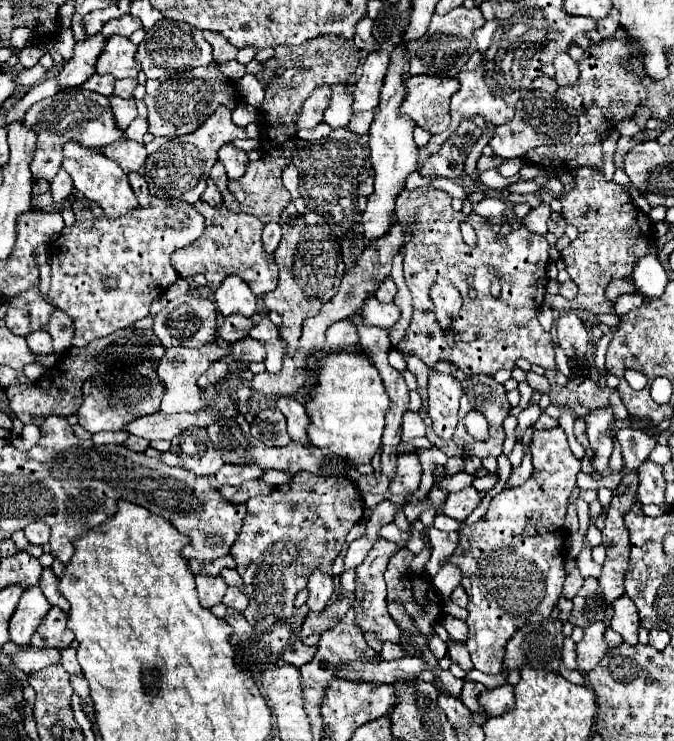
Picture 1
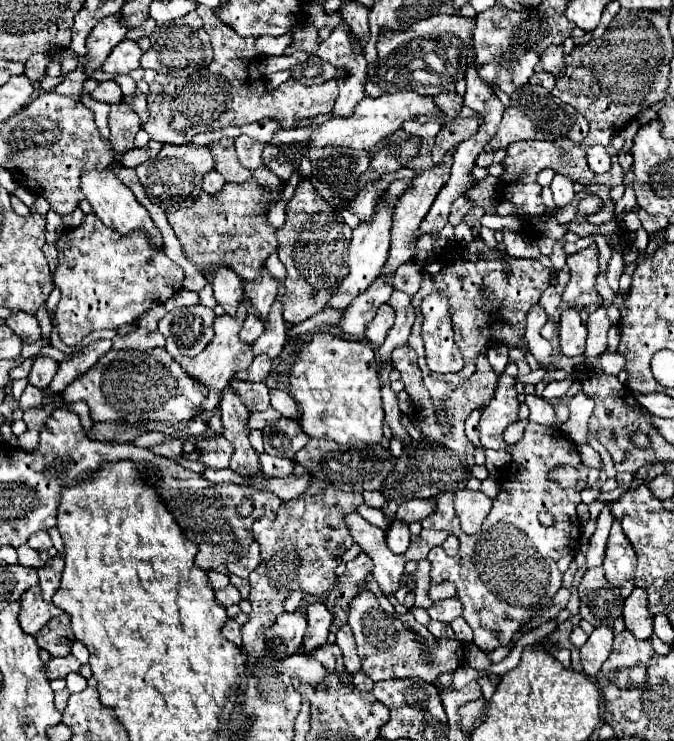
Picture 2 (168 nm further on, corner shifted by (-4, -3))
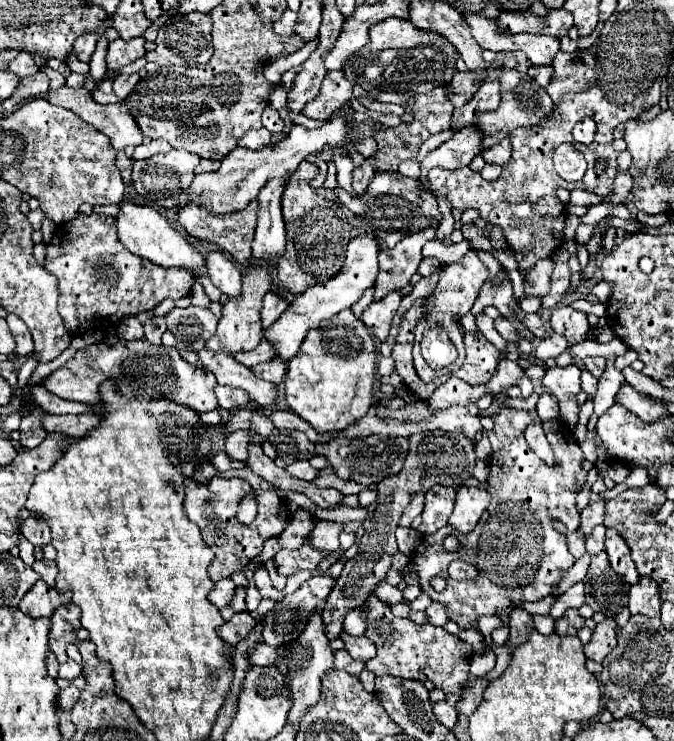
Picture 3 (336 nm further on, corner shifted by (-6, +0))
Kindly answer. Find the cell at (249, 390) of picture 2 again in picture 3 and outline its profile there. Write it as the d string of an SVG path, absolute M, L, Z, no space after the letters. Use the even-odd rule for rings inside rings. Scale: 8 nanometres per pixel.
M216 386L216 398L218 398L218 406L222 410L236 410L244 404L250 402L250 396L238 388L226 388L226 386Z

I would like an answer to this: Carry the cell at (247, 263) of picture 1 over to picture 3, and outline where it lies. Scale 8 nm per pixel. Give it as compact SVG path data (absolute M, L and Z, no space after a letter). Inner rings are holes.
M250 202L250 206L246 206L240 212L224 214L224 216L212 216L202 206L188 204L188 206L178 210L178 222L184 226L184 230L190 236L194 236L198 240L214 242L216 246L220 246L220 250L228 252L238 264L244 264L250 258L250 254L252 254L250 246L252 246L254 230L256 230L256 210L258 210L258 202Z

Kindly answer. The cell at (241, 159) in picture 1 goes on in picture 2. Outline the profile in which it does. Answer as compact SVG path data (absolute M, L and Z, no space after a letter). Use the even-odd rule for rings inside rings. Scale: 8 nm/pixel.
M240 135L234 139L234 147L236 147L236 153L238 153L238 161L240 165L244 165L246 169L254 171L256 167L262 165L262 149L264 149L264 143L258 143L254 139L250 139L248 135Z

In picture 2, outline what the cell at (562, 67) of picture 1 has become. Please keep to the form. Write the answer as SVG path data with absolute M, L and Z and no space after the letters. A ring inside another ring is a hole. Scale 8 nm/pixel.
M550 45L546 51L542 51L540 61L544 65L544 69L556 77L560 77L560 73L564 73L564 53L562 53L562 45Z

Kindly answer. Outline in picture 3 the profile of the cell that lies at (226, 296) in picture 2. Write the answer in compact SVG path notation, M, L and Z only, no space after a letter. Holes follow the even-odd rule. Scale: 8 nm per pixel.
M208 252L206 266L216 288L220 288L230 298L236 298L240 294L242 288L240 270L224 252Z

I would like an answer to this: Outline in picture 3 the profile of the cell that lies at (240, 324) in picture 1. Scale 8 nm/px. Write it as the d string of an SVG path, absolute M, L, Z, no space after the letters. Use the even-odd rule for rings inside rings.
M268 292L264 296L264 306L262 306L262 324L264 328L268 328L270 324L274 324L274 320L288 308L288 300L280 294Z

